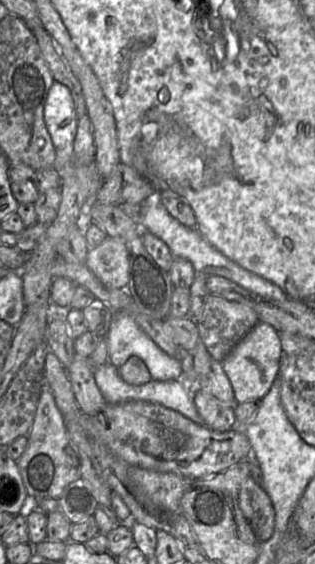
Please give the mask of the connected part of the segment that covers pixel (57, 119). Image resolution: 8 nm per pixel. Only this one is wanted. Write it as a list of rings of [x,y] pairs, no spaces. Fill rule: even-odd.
[[[55,81],[48,92],[44,107],[44,121],[55,149],[62,149],[64,152],[68,152],[68,155],[72,157],[78,119],[71,92],[60,82]]]

